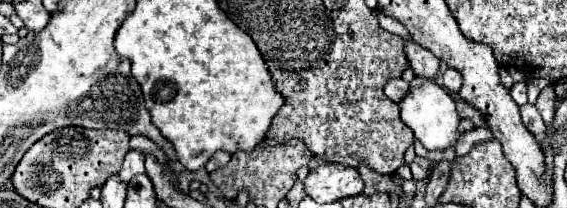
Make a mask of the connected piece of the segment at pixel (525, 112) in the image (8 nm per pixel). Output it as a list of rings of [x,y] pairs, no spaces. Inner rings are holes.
[[[526,103],[524,107],[520,107],[520,111],[522,111],[522,121],[524,121],[526,129],[530,129],[530,133],[540,135],[540,133],[546,131],[546,125],[544,125],[544,121],[540,117],[540,111],[534,105]]]

